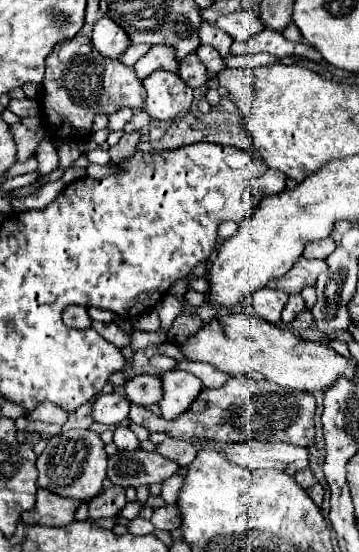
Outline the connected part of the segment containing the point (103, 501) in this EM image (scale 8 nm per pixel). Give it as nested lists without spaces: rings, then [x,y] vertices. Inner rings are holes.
[[[110,486],[96,498],[88,502],[88,518],[98,520],[98,518],[110,518],[120,514],[120,510],[126,506],[126,496],[124,488],[120,486]]]

